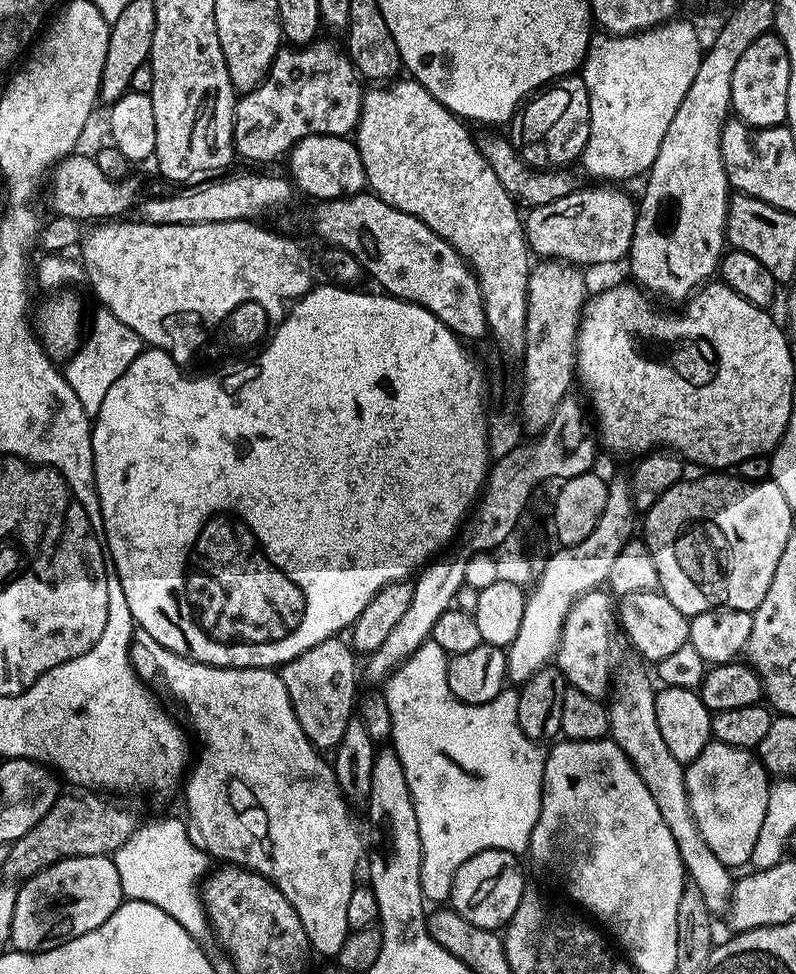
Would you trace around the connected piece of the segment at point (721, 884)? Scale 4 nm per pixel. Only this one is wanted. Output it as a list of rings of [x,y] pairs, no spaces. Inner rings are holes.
[[[639,663],[628,664],[624,669],[615,673],[610,689],[610,703],[608,704],[608,731],[610,739],[619,746],[630,758],[634,770],[646,782],[646,790],[650,790],[650,795],[654,798],[654,803],[658,805],[658,814],[662,814],[662,822],[670,826],[670,834],[674,834],[674,846],[678,846],[678,854],[684,863],[684,870],[687,879],[702,890],[706,898],[708,911],[713,914],[723,913],[728,907],[732,897],[732,886],[734,883],[733,873],[723,864],[718,862],[714,850],[706,846],[706,838],[702,838],[702,830],[698,830],[698,822],[694,822],[694,814],[690,810],[690,798],[686,794],[686,782],[684,781],[685,765],[681,764],[674,754],[670,754],[670,746],[666,746],[666,741],[662,739],[662,730],[658,730],[658,714],[656,713],[656,694],[657,689],[654,685],[653,677]]]

